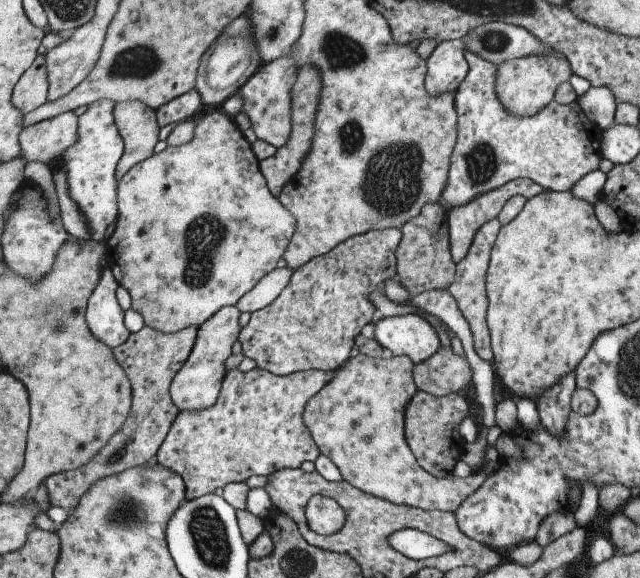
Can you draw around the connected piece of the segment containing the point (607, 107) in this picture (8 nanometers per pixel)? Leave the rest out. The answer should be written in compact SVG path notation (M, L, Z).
M591 86L588 92L584 93L583 101L577 100L577 103L582 103L583 108L587 112L587 115L599 125L611 124L614 119L614 113L616 112L616 101L613 93L607 88L594 88Z

